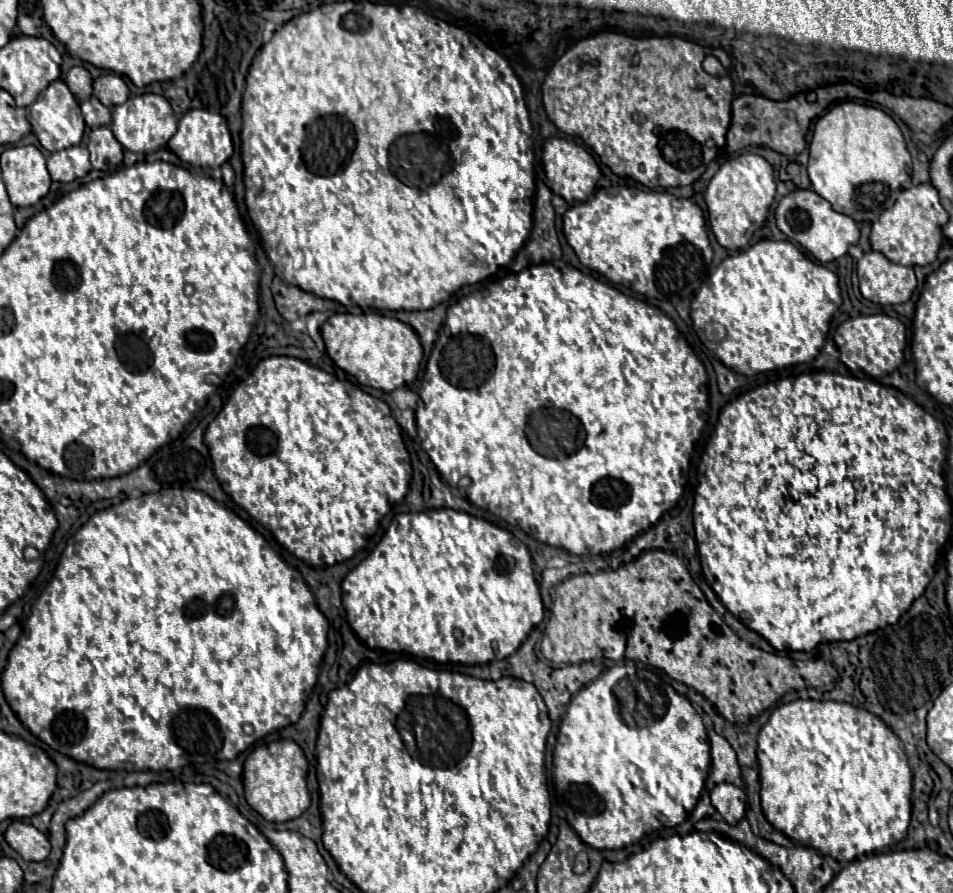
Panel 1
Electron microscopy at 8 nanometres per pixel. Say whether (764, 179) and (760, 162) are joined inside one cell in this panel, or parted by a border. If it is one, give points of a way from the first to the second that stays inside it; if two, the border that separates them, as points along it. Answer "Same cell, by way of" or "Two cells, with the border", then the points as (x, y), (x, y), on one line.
Same cell, by way of (766, 171)

